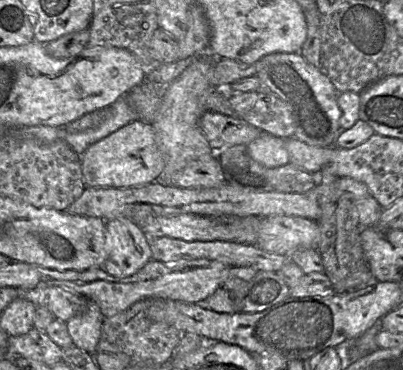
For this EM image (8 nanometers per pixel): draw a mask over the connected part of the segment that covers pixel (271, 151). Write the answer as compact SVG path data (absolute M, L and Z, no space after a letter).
M263 132L246 146L250 157L265 167L279 167L289 162L284 139L267 132Z

